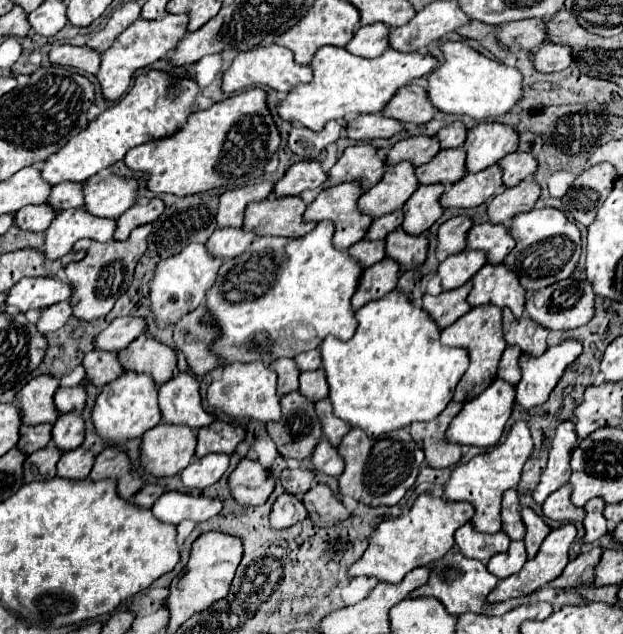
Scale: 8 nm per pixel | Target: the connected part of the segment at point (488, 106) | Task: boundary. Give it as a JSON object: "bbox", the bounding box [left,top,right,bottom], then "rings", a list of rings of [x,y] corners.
{"bbox":[428,41,522,121],"rings":[[[448,41],[442,45],[442,51],[446,57],[444,63],[440,63],[428,77],[428,97],[442,113],[468,115],[476,121],[484,121],[488,117],[506,115],[518,101],[522,101],[522,73],[516,67],[484,57],[466,41]]]}

